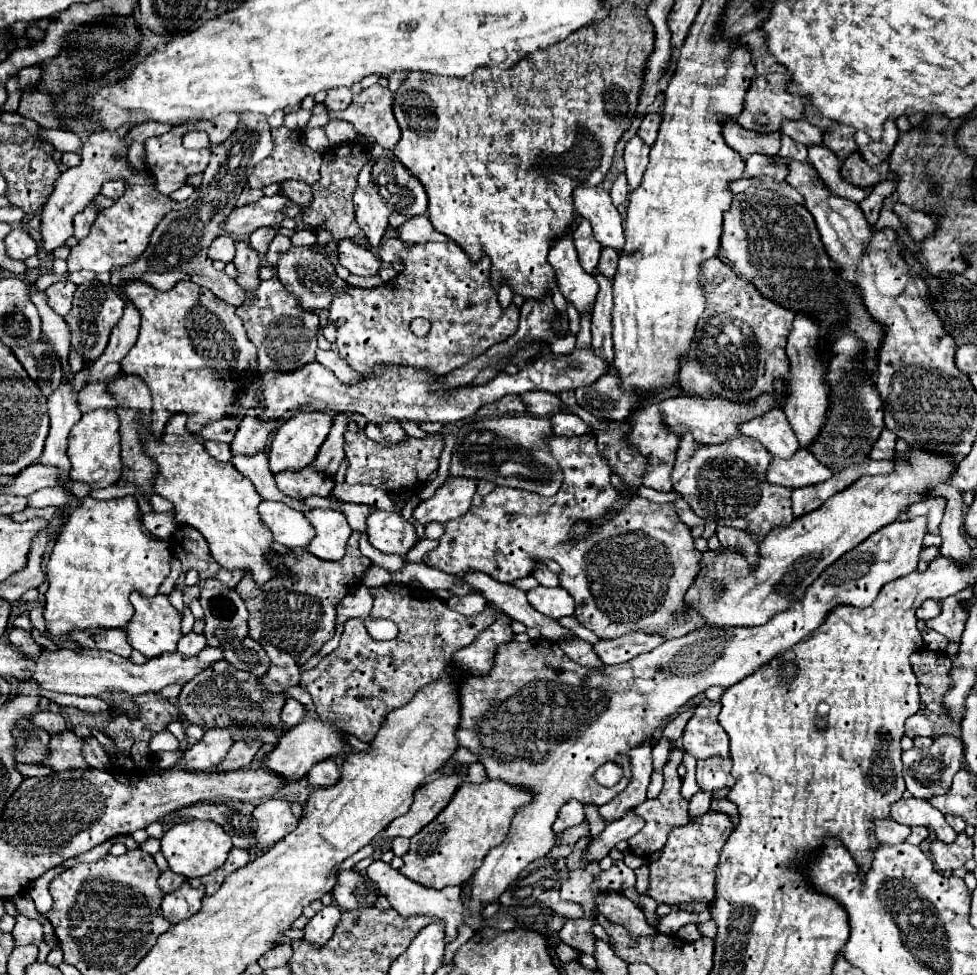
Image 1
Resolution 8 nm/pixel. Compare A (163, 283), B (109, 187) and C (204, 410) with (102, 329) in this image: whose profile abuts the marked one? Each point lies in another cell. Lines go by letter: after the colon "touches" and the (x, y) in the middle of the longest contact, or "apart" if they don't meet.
A: apart
B: apart
C: touches (122, 296)

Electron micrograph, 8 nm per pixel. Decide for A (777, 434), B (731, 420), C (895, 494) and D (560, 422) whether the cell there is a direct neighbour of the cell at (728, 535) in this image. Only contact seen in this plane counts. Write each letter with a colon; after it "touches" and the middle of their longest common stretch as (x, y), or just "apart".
A: apart
B: apart
C: touches (743, 554)
D: apart

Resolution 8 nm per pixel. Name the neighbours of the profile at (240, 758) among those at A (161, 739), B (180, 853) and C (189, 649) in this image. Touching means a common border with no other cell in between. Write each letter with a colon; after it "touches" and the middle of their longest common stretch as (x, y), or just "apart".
A: apart
B: apart
C: apart

